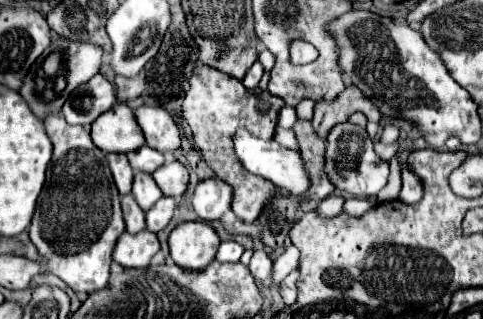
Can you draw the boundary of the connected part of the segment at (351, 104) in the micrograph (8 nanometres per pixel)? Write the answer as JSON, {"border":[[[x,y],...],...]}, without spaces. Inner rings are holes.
{"border":[[[350,85],[346,87],[334,101],[318,101],[314,107],[314,129],[318,131],[320,137],[326,139],[328,131],[336,125],[346,121],[354,111],[362,111],[362,107],[370,107],[370,121],[380,121],[378,107],[364,95],[360,93],[358,87]]]}

